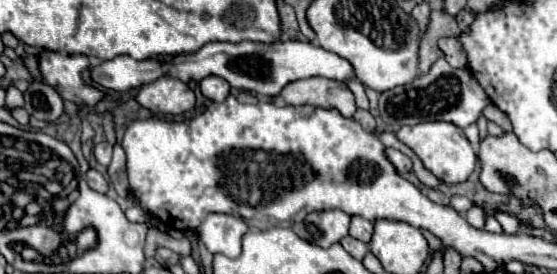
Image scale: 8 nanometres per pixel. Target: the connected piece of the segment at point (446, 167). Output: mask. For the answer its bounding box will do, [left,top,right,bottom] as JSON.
[396,122,476,184]

